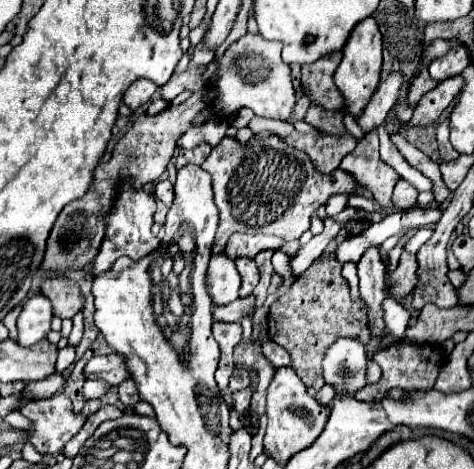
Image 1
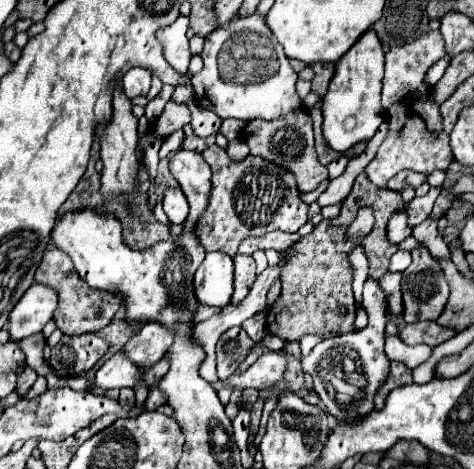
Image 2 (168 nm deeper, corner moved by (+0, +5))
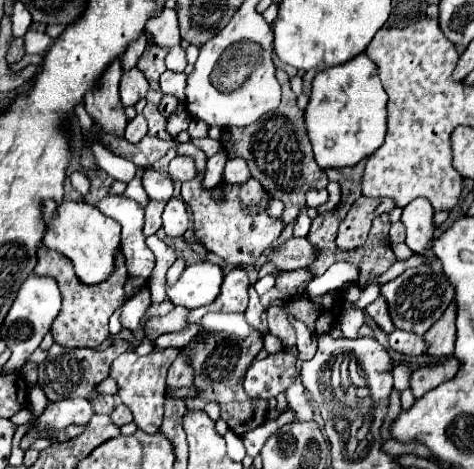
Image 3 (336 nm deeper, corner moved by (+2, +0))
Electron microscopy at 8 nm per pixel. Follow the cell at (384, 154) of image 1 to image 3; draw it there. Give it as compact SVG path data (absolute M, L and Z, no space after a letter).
M361 53L361 57L355 57L353 61L347 61L345 65L327 67L315 75L313 91L305 107L305 127L313 145L315 163L321 169L353 167L361 159L371 157L383 145L387 131L387 93L381 87L375 63L365 53Z

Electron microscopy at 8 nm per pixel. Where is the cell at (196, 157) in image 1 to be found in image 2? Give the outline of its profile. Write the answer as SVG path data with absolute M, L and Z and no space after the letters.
M211 134L209 138L199 138L199 136L187 136L185 138L185 142L183 142L183 146L181 148L185 148L185 150L193 150L193 152L203 152L205 148L209 148L209 146L213 146L215 144L215 136Z

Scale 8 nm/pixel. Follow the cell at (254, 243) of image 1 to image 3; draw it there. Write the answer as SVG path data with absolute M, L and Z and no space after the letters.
M289 239L283 247L271 253L269 261L273 261L281 271L295 271L299 267L307 267L315 261L317 249L305 239Z

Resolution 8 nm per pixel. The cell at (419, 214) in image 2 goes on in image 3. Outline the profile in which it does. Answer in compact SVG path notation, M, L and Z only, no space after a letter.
M401 221L391 225L389 230L389 240L391 243L403 243L406 238L406 229Z

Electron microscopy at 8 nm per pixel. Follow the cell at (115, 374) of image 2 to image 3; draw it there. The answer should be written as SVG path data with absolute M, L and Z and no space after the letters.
M163 349L145 357L139 357L137 353L123 353L121 357L117 357L111 365L111 377L117 381L119 385L119 397L121 401L131 409L133 413L133 423L153 435L159 431L161 421L163 421L163 401L165 401L165 377L167 377L167 369L171 367L171 363L177 359L179 349Z

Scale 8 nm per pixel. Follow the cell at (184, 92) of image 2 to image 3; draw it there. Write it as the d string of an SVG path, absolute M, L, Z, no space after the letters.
M163 95L161 103L159 103L159 111L161 111L161 115L163 115L163 117L169 117L169 115L175 111L175 107L177 107L177 105L179 105L179 101L177 101L175 97Z

